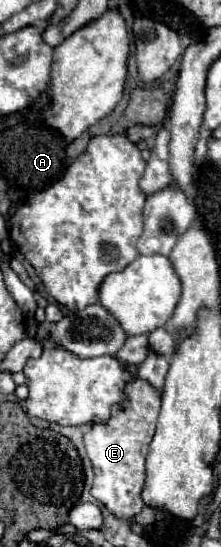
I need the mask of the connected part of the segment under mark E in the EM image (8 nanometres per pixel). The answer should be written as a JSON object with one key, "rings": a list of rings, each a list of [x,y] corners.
{"rings":[[[142,379],[130,381],[126,385],[126,393],[128,401],[112,407],[110,421],[92,425],[92,431],[84,437],[84,445],[94,465],[92,495],[100,503],[104,503],[112,515],[120,519],[134,519],[134,515],[138,515],[144,507],[144,501],[140,497],[146,479],[144,461],[148,453],[148,443],[154,437],[162,393]]]}

